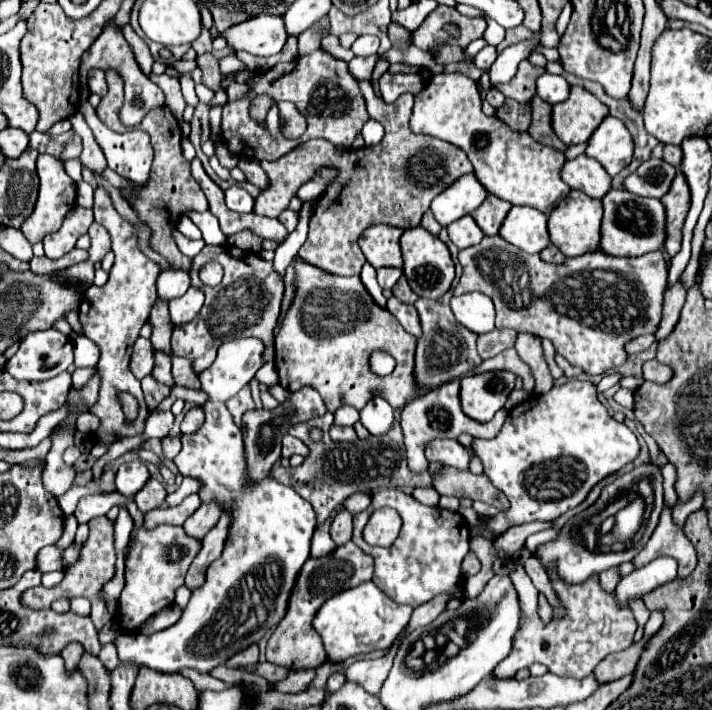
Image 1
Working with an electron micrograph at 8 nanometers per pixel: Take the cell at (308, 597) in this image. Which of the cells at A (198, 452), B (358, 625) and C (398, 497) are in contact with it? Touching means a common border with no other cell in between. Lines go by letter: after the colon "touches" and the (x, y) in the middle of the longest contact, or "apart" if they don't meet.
A: touches (291, 592)
B: touches (320, 608)
C: touches (366, 553)

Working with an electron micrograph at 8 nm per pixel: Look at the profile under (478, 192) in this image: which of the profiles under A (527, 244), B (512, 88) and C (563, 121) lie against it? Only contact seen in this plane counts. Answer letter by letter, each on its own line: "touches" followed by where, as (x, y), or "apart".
A: apart
B: apart
C: apart

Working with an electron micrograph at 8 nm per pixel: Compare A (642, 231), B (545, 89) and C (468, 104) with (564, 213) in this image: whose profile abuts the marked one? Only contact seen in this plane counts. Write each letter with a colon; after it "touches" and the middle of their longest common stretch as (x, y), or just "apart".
A: touches (601, 223)
B: apart
C: touches (560, 202)

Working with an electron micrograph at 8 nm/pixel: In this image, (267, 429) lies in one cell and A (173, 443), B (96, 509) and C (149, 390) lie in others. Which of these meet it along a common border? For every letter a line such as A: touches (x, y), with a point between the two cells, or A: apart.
A: apart
B: apart
C: apart

